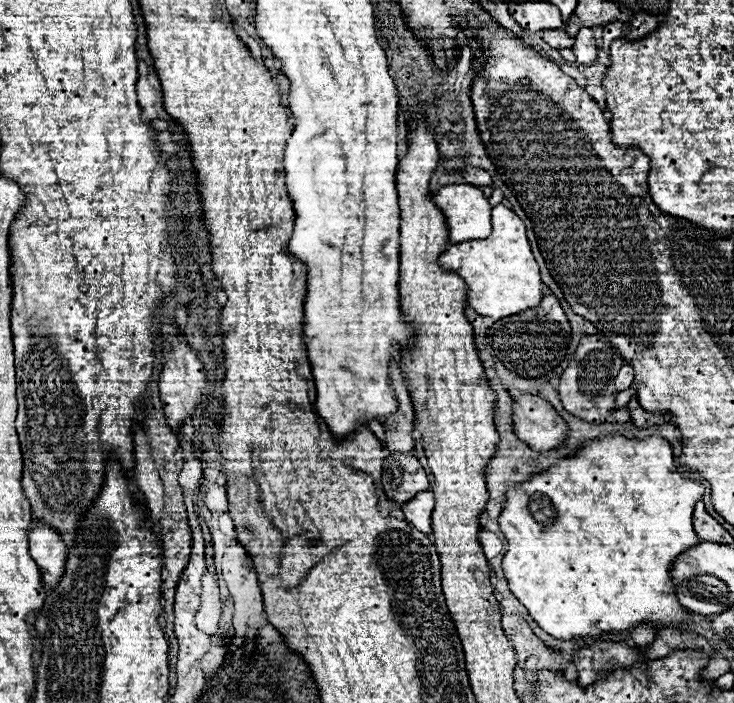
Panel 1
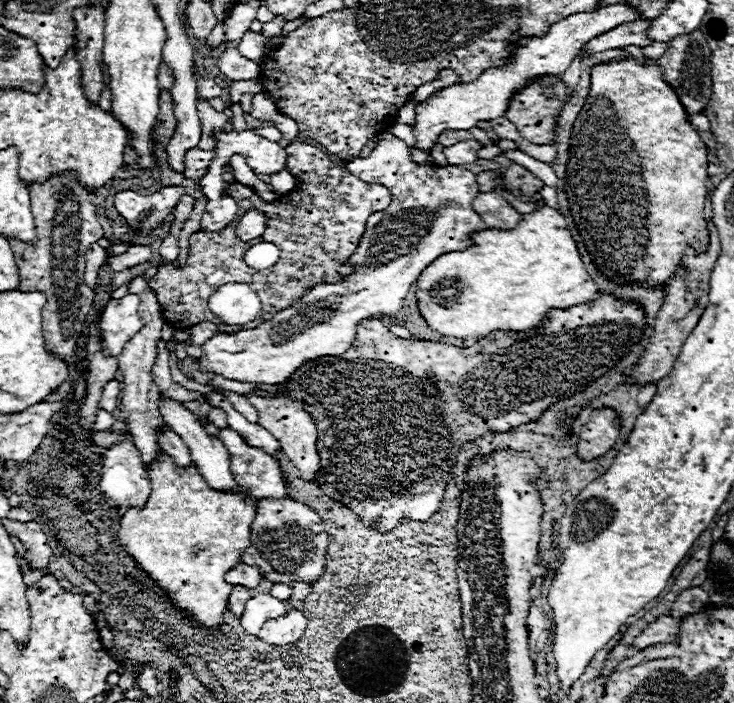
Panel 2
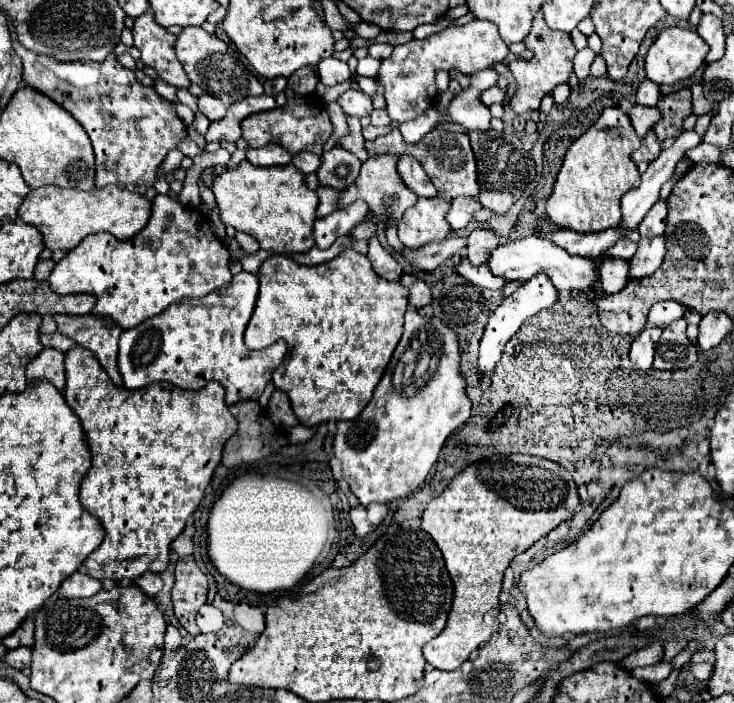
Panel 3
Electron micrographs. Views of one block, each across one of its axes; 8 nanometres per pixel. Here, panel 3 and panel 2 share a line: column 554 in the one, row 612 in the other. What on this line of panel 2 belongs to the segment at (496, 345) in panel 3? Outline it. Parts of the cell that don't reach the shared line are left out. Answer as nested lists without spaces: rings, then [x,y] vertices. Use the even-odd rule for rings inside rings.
[[[288,610],[288,616],[282,616],[278,620],[268,620],[258,638],[272,646],[286,646],[296,644],[306,630],[306,616],[300,610]]]

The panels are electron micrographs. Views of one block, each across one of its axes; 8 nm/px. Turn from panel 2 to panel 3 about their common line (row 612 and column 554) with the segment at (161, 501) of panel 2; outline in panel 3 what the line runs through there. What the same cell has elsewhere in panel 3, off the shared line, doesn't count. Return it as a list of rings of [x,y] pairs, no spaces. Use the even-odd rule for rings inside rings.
[[[618,106],[604,108],[600,118],[578,140],[574,140],[574,144],[568,148],[568,152],[564,156],[564,164],[562,164],[558,178],[556,178],[556,184],[554,184],[554,192],[546,202],[548,218],[558,228],[568,228],[568,230],[576,230],[576,232],[600,232],[604,228],[618,226],[620,216],[622,216],[620,198],[628,190],[632,190],[640,184],[640,172],[632,160],[632,152],[636,148],[640,148],[640,144],[642,144],[642,138],[632,128],[628,114],[622,112]]]

